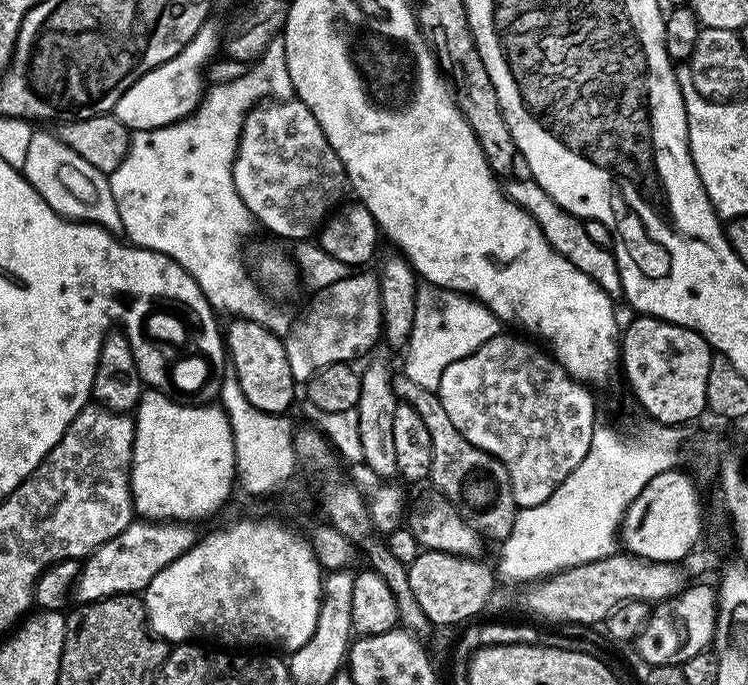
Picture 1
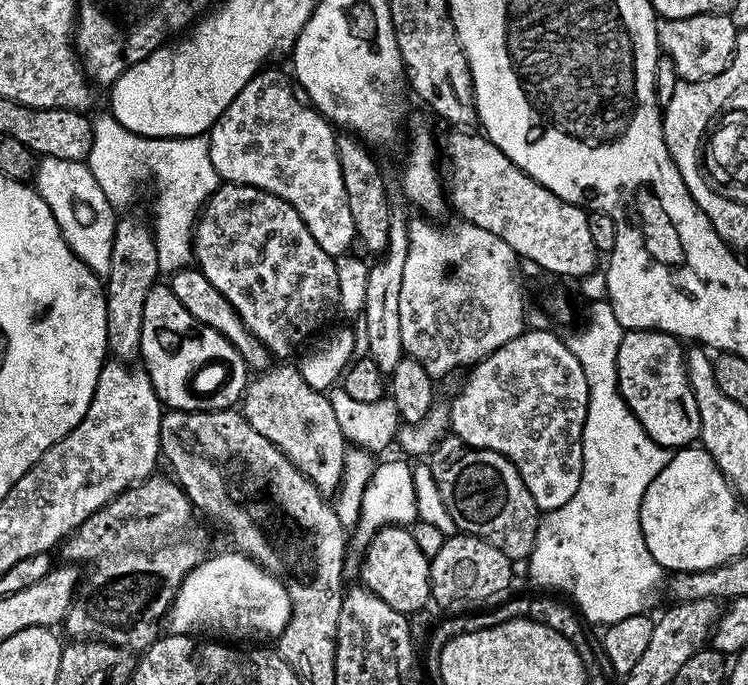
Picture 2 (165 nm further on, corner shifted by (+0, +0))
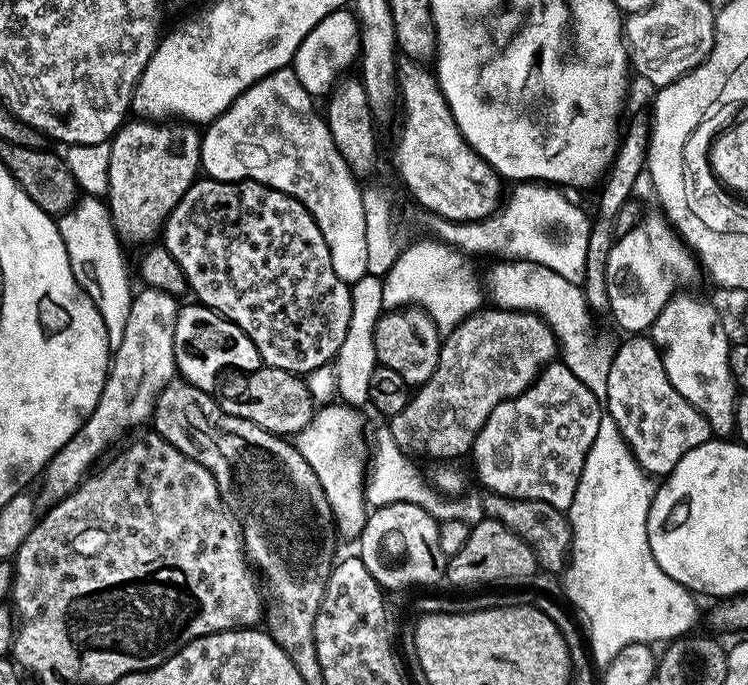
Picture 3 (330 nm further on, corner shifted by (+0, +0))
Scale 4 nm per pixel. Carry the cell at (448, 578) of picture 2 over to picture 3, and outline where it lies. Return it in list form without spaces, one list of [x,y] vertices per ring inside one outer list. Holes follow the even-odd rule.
[[[487,518],[471,525],[470,538],[458,554],[447,557],[446,580],[456,590],[483,590],[489,586],[519,589],[520,584],[532,580],[538,573],[534,550],[514,530],[502,526],[502,522]]]

